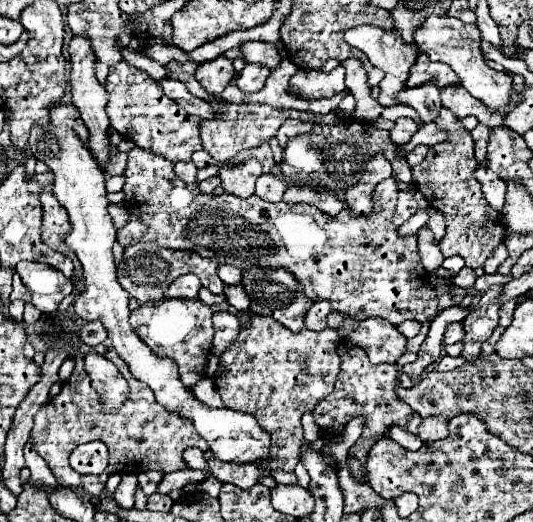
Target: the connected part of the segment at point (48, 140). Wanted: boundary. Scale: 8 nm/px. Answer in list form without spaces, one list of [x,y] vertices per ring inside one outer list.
[[[50,125],[48,129],[34,127],[30,133],[30,151],[36,159],[44,161],[50,171],[54,173],[54,195],[60,201],[60,205],[68,211],[72,231],[66,237],[66,245],[76,253],[78,261],[82,263],[86,289],[84,293],[76,295],[74,311],[78,317],[92,321],[98,319],[104,323],[108,337],[118,353],[118,357],[128,365],[130,373],[146,383],[156,397],[156,403],[166,407],[170,413],[178,413],[184,419],[194,421],[194,427],[202,439],[208,441],[210,451],[220,461],[236,461],[236,463],[252,463],[260,457],[268,455],[270,449],[270,437],[260,429],[258,421],[240,411],[232,409],[214,409],[204,405],[194,397],[192,391],[184,387],[180,381],[178,365],[168,357],[158,357],[148,349],[148,345],[136,335],[136,331],[130,327],[130,295],[120,287],[116,279],[116,265],[112,257],[112,245],[116,241],[116,227],[112,223],[112,217],[108,213],[108,201],[106,201],[106,187],[104,187],[104,173],[98,165],[98,161],[92,157],[88,147],[78,139],[78,135],[60,125]]]

